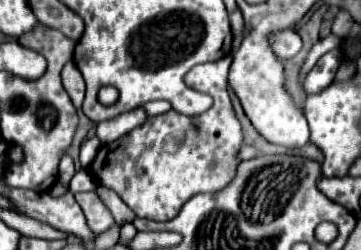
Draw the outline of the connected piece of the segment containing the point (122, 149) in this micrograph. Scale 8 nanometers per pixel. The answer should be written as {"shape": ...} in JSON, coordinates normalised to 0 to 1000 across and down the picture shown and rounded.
{"shape":[[[623,224],[596,248],[551,256],[512,296],[512,336],[546,336],[546,368],[579,376],[596,400],[573,448],[507,464],[468,440],[440,464],[413,464],[391,504],[368,512],[341,552],[291,576],[269,608],[252,656],[269,728],[313,752],[374,864],[440,888],[474,880],[529,784],[551,768],[607,768],[651,704],[673,536],[629,368],[634,256],[640,232]]]}

